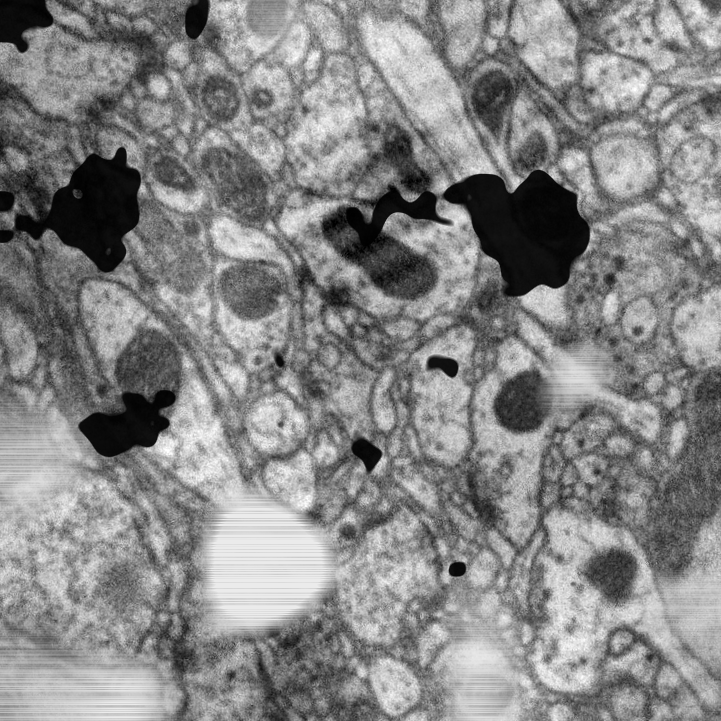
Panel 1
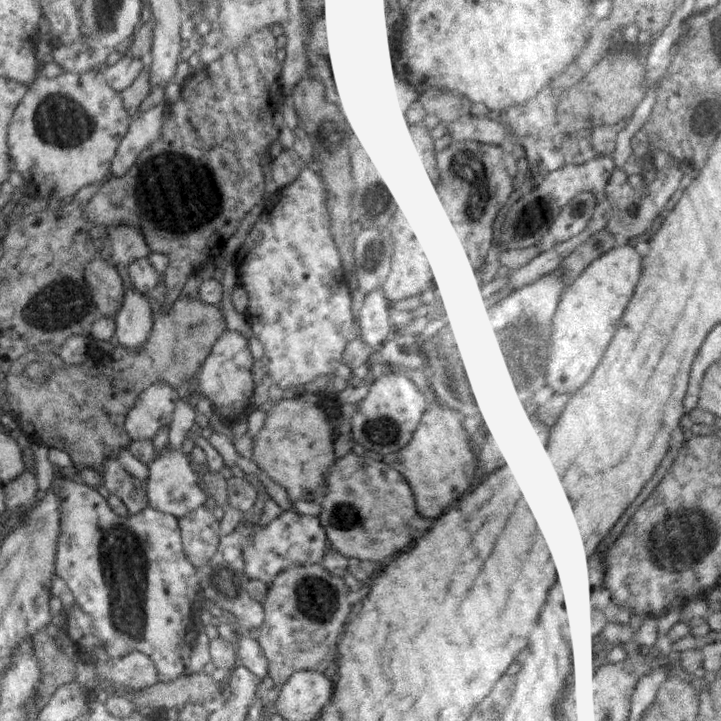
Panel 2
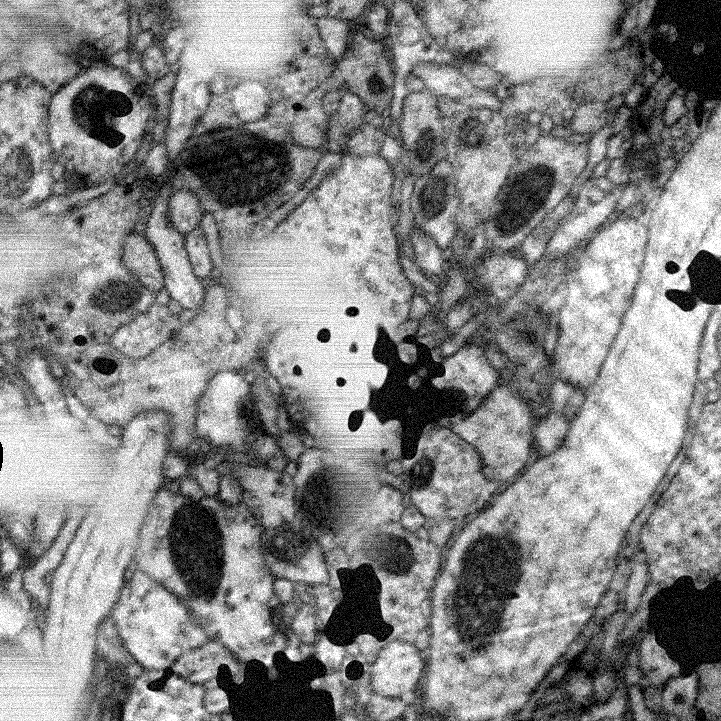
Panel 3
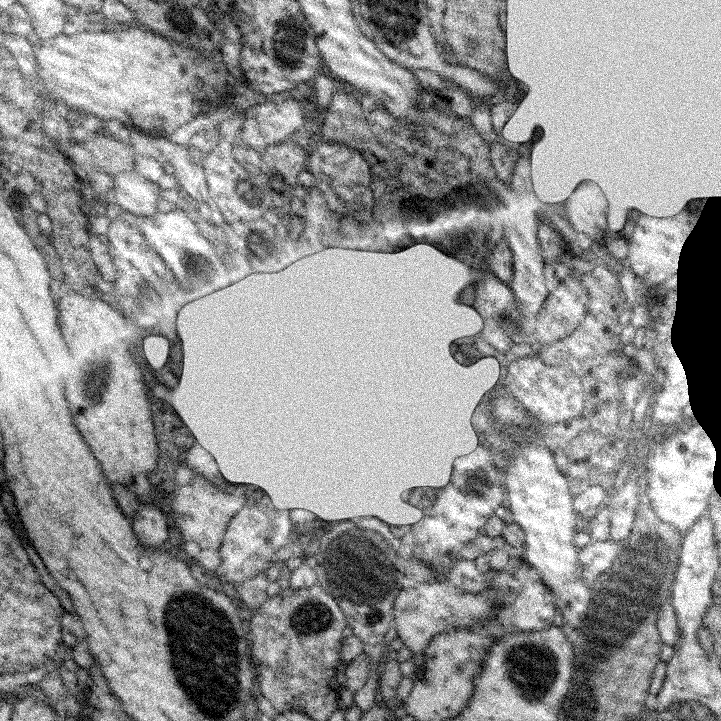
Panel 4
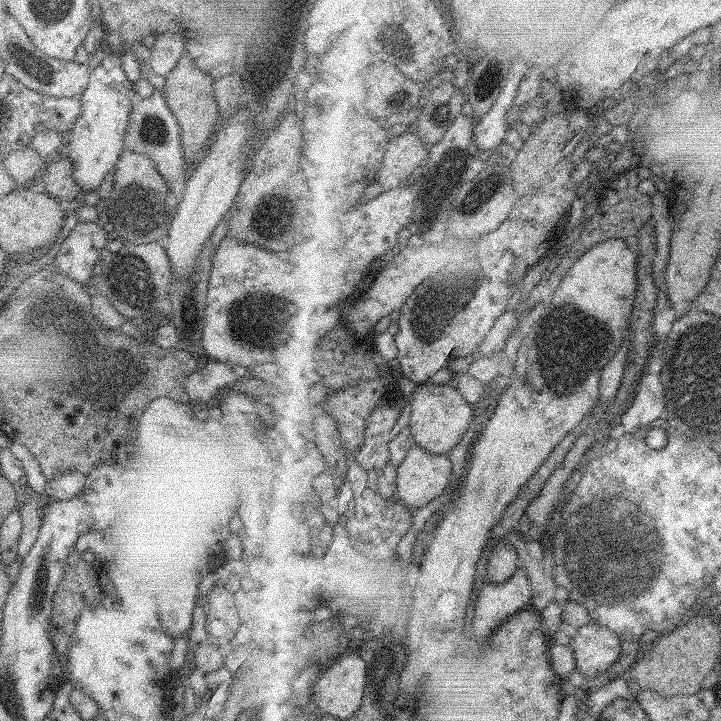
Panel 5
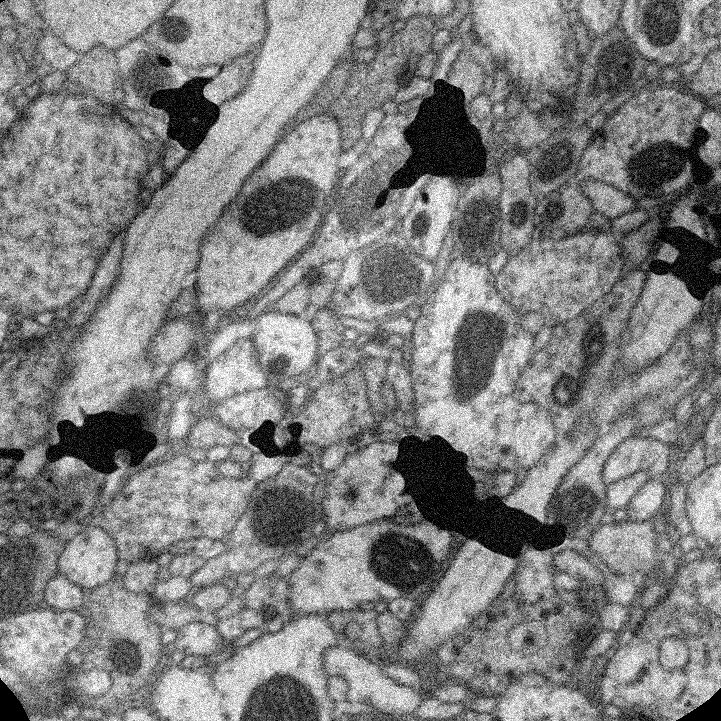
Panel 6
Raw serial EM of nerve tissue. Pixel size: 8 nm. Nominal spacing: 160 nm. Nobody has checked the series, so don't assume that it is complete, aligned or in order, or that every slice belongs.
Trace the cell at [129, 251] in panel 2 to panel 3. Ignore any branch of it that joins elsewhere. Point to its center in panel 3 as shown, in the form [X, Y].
[186, 213]

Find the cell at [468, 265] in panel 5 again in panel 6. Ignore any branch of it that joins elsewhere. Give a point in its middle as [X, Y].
[384, 278]

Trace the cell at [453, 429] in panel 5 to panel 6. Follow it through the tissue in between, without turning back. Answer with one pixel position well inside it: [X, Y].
[285, 344]

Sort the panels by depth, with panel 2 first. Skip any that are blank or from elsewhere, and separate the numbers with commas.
2, 3, 4, 6, 1, 5

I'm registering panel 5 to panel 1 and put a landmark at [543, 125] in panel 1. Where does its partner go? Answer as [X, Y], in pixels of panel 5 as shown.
[119, 190]

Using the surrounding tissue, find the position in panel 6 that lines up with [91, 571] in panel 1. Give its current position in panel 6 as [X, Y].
[63, 237]

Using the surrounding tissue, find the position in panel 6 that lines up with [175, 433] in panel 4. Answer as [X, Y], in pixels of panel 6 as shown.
[286, 289]

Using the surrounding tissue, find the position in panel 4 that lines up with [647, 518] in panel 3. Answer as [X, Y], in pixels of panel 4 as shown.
[45, 589]

